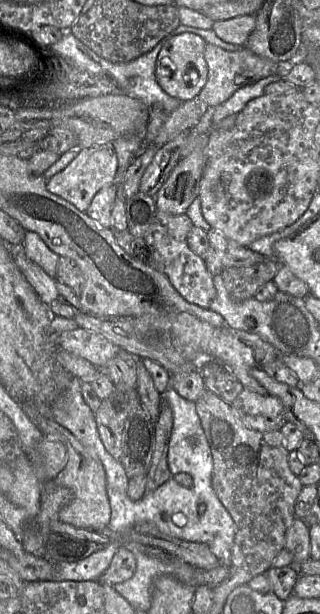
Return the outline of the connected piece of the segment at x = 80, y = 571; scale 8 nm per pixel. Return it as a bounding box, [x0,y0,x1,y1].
[52,540,122,581]

